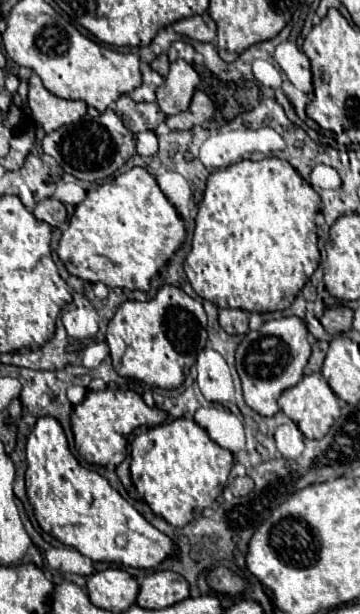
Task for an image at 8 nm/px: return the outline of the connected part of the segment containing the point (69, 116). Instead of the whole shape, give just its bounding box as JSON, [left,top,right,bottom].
[29,74,87,132]

